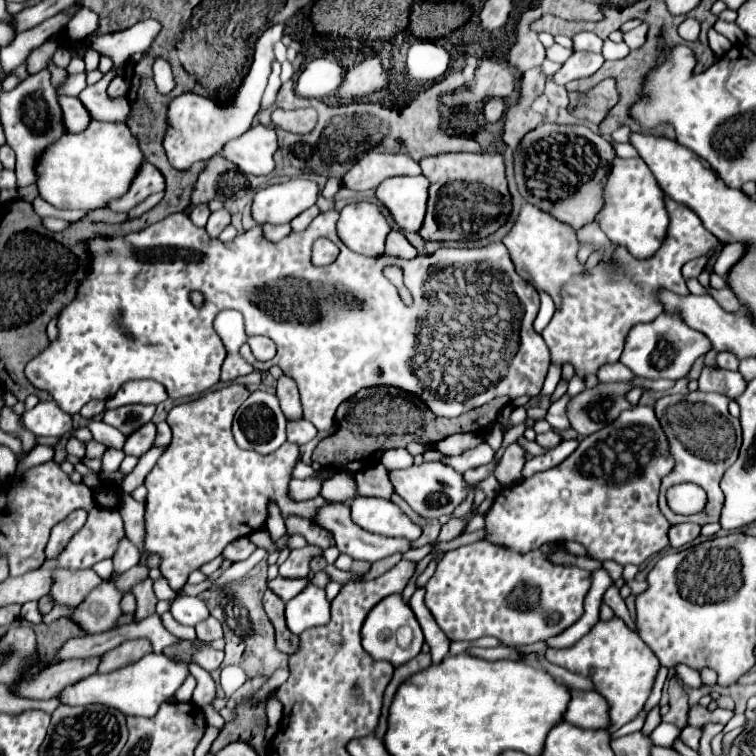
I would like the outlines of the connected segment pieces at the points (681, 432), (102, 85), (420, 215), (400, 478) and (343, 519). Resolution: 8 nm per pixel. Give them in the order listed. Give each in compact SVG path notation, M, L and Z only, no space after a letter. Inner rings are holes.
M694 391L688 395L664 395L654 405L656 417L660 419L660 427L664 427L668 449L672 451L672 459L674 459L674 469L662 479L660 499L658 499L658 507L662 515L672 525L684 523L684 521L704 525L704 523L714 523L720 519L720 511L724 507L724 493L720 489L720 479L724 471L736 461L738 449L740 449L740 421L728 413L728 403L730 399L724 395ZM684 481L692 481L708 493L708 503L702 513L684 517L668 509L666 489Z
M127 61L116 70L110 70L110 73L106 73L96 85L88 85L88 87L80 93L80 101L88 107L92 119L110 121L110 123L116 123L116 121L128 123L128 115L130 115L130 111L132 111L128 99L126 99L126 97L112 99L112 97L108 97L108 93L106 93L108 83L112 81L112 77L122 73L126 65Z
M390 177L376 189L376 197L390 209L392 217L404 231L420 231L424 225L428 203L428 179L418 177Z
M424 461L422 465L412 465L408 469L400 469L400 471L390 471L390 479L394 485L394 491L420 515L426 519L436 519L442 515L452 515L456 511L456 507L468 497L470 491L484 491L486 499L494 499L498 495L501 487L496 479L484 479L478 481L476 485L468 485L462 479L462 473L454 471L450 465L444 465L440 461L428 463Z
M330 501L330 503L322 505L322 507L318 507L316 513L314 513L314 517L312 517L312 521L314 521L318 527L322 527L322 529L326 529L326 531L330 531L330 533L334 535L336 547L338 547L340 553L348 553L348 555L354 557L354 559L362 559L362 561L372 563L372 561L384 559L384 557L388 557L388 555L392 555L392 553L396 553L396 551L402 551L402 553L404 553L404 551L410 549L410 541L406 541L406 539L382 537L382 535L368 533L368 531L360 529L356 523L352 523L352 519L350 519L350 509L348 509L348 505L342 503L342 501Z

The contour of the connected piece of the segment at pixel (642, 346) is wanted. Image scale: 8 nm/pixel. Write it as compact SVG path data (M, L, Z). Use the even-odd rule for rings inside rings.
M660 315L650 323L638 323L626 337L626 347L620 363L630 367L638 377L644 379L680 379L686 377L694 361L712 349L706 335L692 331L680 315Z

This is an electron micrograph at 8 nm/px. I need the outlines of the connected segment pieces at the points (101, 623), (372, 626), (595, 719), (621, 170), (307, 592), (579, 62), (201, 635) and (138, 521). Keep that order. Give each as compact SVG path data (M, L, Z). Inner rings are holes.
M102 583L76 607L72 621L86 633L108 631L116 627L116 619L122 615L120 597L122 593L112 583Z
M398 593L384 599L384 603L378 603L376 607L372 607L372 611L368 613L368 619L364 621L364 627L362 627L362 647L372 655L372 659L388 659L388 663L392 663L392 667L402 667L422 651L422 645L424 645L424 635L418 625L418 619ZM402 625L410 625L414 631L414 641L412 641L410 649L400 649L396 643L396 631Z
M574 691L564 721L582 729L608 729L608 703L596 691Z
M616 159L604 187L604 209L596 217L602 231L612 243L624 245L636 259L654 255L668 229L668 213L664 207L664 195L642 159Z
M308 585L302 593L298 593L294 599L286 603L286 623L288 629L296 635L302 631L326 625L330 621L330 601L324 593L324 589L316 585Z
M576 51L566 63L564 67L554 75L554 81L560 85L566 85L568 81L580 79L580 77L590 77L592 73L596 73L604 63L604 57L600 53L584 53L584 51Z
M208 617L206 621L202 621L202 623L196 625L196 637L200 641L216 641L216 639L222 639L224 637L224 629L218 623L218 619Z
M124 497L118 505L118 511L124 519L124 529L134 541L134 545L142 551L142 537L144 537L144 503L136 503L132 497Z

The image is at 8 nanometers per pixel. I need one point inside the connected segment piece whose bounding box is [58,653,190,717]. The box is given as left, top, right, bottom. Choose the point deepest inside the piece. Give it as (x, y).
(139, 689)

